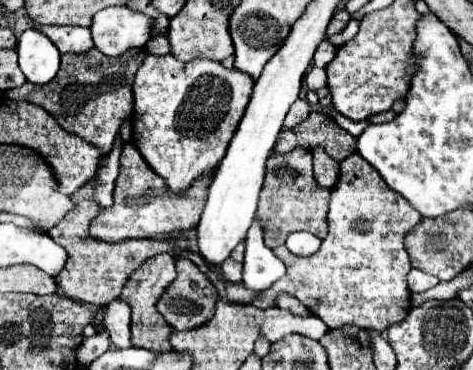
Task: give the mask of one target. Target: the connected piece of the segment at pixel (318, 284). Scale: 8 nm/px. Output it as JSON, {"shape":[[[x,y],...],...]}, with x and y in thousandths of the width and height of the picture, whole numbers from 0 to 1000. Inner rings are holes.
{"shape":[[[746,414],[721,435],[712,500],[700,511],[691,592],[696,635],[666,689],[611,689],[603,662],[577,673],[603,711],[607,743],[531,819],[552,835],[586,830],[586,803],[607,792],[674,851],[696,889],[721,889],[742,873],[763,889],[797,889],[810,900],[818,884],[852,868],[869,835],[869,792],[860,776],[869,711],[852,668],[852,641],[890,597],[882,565],[844,522],[831,522],[814,489],[805,489],[789,446],[759,414]]]}

